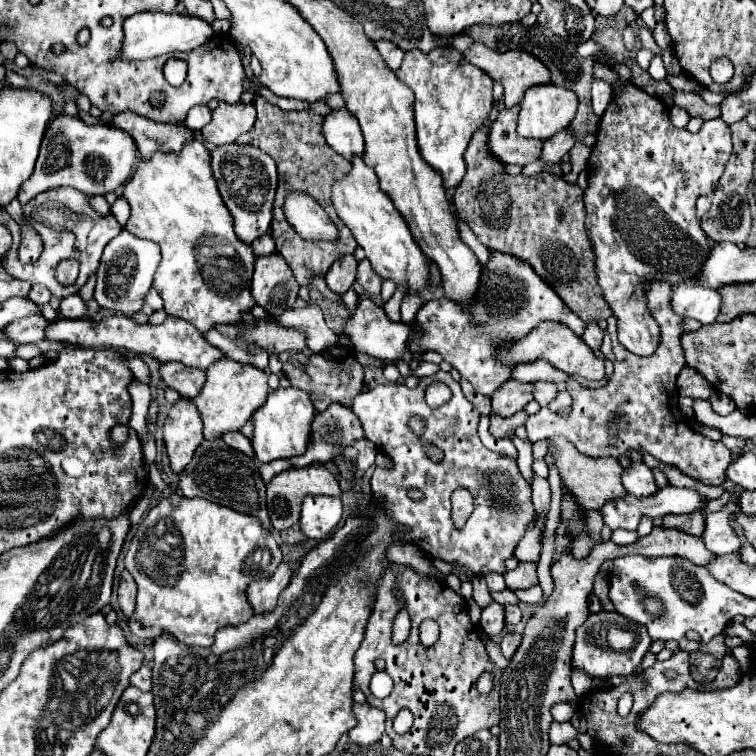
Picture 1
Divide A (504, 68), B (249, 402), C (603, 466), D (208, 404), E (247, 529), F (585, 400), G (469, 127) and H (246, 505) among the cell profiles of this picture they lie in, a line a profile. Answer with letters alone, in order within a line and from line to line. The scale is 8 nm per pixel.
A
B D
C
E
F
G
H

